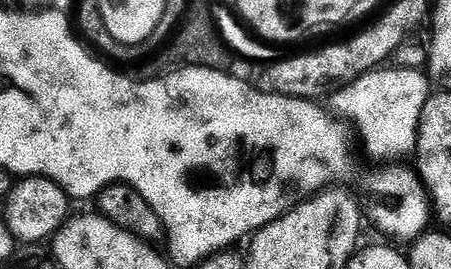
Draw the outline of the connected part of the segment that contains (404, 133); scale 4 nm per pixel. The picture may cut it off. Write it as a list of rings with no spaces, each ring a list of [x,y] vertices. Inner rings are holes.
[[[382,67],[361,75],[353,83],[327,96],[326,108],[335,118],[341,118],[356,125],[367,151],[385,157],[387,162],[398,163],[417,150],[418,130],[421,127],[425,108],[415,105],[412,109],[402,109],[398,97],[398,77],[392,75],[392,67]]]

